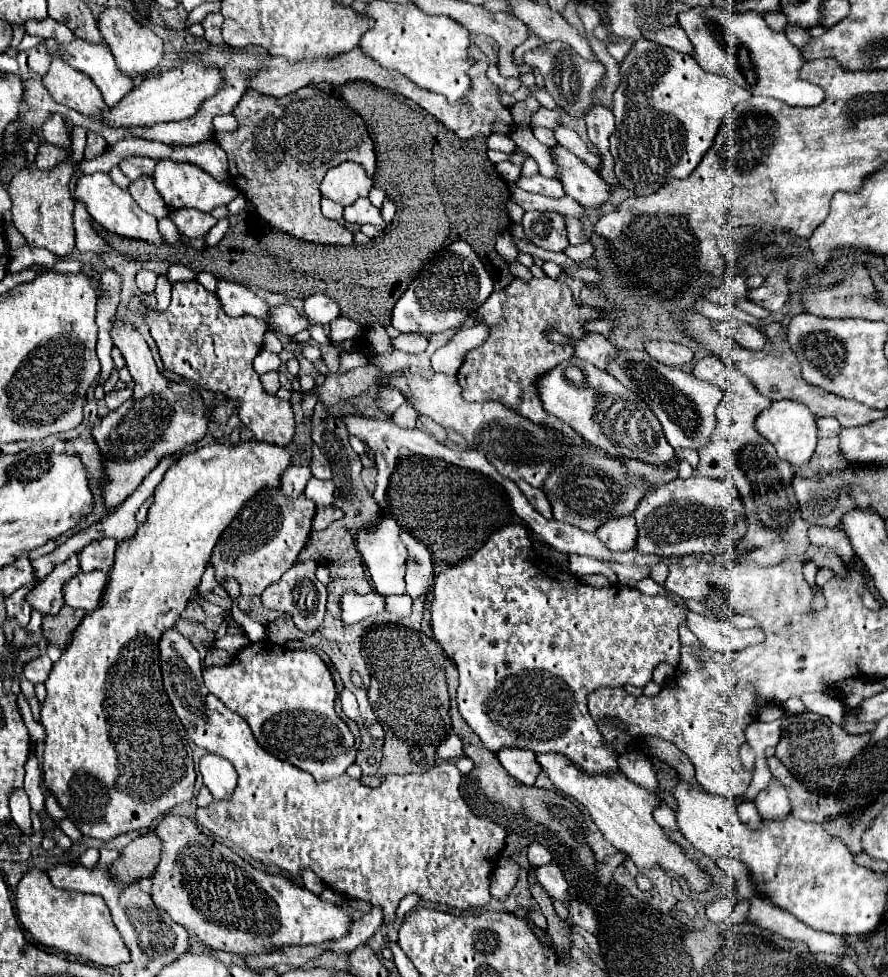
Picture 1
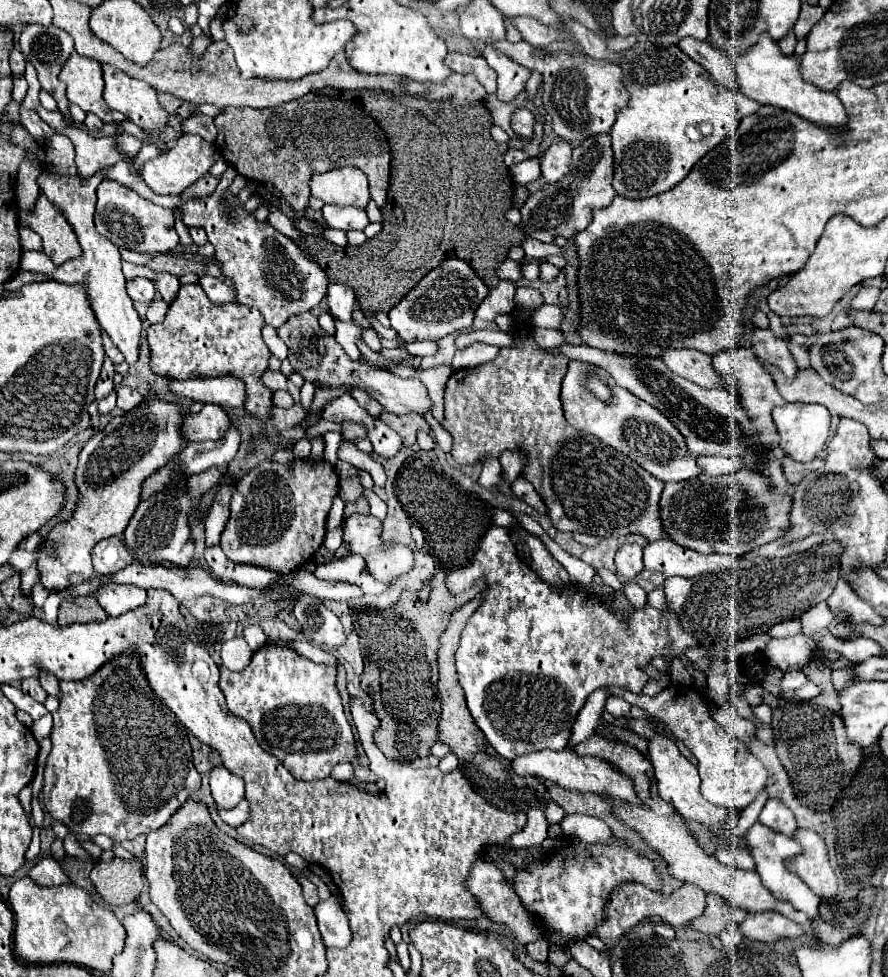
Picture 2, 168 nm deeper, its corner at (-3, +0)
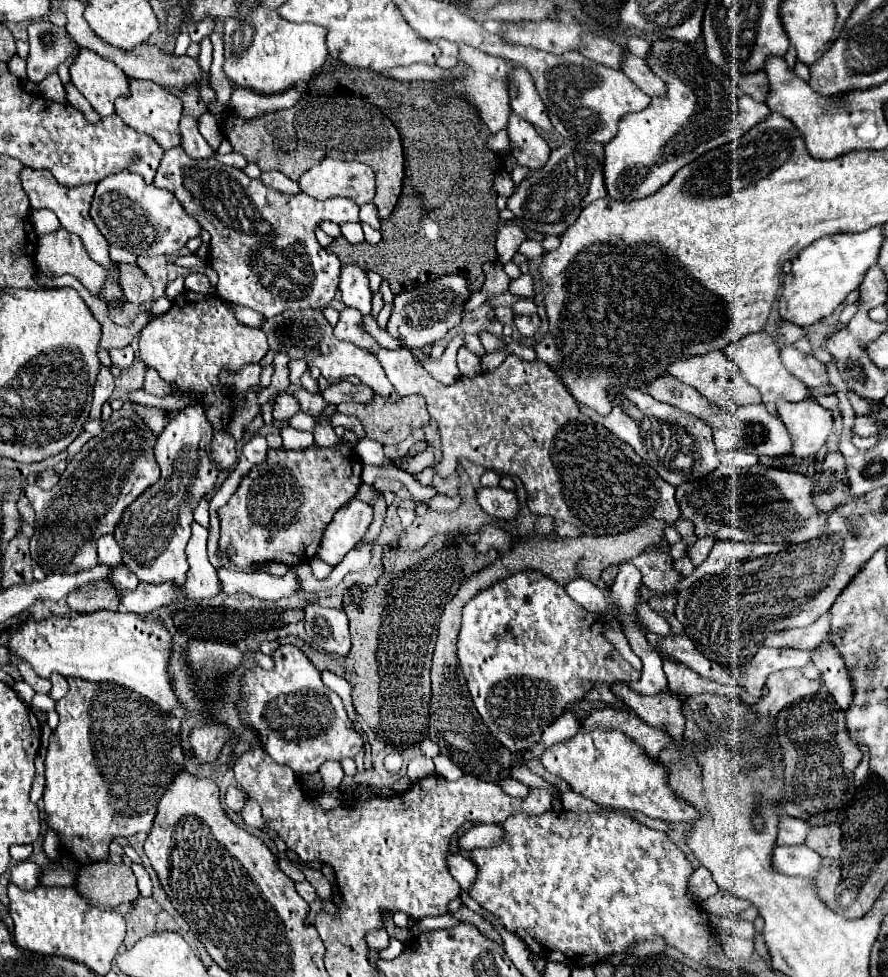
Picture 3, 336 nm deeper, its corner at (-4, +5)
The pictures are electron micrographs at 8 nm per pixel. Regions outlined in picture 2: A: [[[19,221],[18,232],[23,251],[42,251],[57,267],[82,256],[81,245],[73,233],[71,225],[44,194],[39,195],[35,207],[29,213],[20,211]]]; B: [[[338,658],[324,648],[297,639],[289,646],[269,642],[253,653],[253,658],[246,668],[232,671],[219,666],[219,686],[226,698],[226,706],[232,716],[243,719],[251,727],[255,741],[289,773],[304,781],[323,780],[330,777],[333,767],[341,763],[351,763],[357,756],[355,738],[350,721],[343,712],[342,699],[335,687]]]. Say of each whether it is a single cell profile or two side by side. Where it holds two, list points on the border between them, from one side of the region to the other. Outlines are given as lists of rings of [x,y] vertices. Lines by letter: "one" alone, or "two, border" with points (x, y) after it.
A: two, border (20, 225), (30, 227), (39, 236), (42, 250)
B: two, border (289, 647), (292, 647), (312, 661), (333, 665), (336, 668)

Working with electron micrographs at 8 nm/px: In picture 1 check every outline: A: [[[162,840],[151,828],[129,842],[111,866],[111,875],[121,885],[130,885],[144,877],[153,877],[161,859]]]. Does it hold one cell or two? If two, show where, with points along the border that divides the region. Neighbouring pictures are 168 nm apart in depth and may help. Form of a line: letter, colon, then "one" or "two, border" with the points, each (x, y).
A: one

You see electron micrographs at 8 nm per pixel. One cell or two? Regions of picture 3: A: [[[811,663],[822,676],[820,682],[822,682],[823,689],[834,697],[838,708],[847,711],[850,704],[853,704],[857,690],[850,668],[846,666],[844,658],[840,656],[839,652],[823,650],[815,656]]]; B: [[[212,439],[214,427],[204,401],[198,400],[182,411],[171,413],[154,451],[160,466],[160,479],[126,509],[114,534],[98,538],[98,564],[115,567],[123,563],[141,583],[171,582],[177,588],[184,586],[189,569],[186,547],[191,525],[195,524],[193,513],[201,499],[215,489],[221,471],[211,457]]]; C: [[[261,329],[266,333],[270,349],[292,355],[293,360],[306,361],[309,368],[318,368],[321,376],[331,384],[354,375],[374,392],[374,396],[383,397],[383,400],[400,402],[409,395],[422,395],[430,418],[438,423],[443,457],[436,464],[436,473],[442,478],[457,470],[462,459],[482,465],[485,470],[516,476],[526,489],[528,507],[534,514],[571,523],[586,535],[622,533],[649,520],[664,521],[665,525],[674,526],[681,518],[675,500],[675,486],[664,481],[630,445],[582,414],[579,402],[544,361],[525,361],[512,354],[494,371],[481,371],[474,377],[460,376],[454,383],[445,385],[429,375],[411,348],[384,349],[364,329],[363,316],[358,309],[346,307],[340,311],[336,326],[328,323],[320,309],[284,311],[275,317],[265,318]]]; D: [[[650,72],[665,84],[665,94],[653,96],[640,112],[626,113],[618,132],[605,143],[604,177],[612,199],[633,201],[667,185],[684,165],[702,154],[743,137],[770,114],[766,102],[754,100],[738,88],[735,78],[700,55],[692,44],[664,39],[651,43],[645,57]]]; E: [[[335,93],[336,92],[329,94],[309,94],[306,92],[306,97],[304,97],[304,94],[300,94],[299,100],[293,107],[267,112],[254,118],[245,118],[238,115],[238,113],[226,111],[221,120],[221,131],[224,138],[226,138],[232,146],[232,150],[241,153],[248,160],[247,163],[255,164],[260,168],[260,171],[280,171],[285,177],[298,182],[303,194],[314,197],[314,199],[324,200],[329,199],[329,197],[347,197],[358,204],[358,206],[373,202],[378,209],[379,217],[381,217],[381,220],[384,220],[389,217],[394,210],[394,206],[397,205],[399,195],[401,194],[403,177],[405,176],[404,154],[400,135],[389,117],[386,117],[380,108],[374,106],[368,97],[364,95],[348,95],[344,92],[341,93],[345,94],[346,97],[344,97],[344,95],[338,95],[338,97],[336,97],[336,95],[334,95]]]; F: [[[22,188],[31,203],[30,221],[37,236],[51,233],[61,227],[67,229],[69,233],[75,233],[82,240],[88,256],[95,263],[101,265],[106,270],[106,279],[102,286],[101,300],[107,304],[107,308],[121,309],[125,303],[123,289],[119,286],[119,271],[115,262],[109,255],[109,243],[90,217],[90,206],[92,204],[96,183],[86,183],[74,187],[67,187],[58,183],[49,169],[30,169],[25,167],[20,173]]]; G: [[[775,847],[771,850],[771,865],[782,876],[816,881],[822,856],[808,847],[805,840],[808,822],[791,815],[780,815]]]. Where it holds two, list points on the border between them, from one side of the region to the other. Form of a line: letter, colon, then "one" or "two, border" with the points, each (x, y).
A: one
B: two, border (113, 534), (114, 540), (122, 551), (121, 560), (123, 562)
C: two, border (333, 326), (332, 332), (338, 338), (366, 350), (379, 362), (393, 389), (401, 398)
D: one
E: two, border (296, 181), (315, 162), (325, 157), (352, 159), (365, 163), (373, 172), (373, 201)
F: two, border (31, 208), (47, 207), (57, 217), (61, 225)
G: two, border (804, 844), (789, 844), (775, 845)

